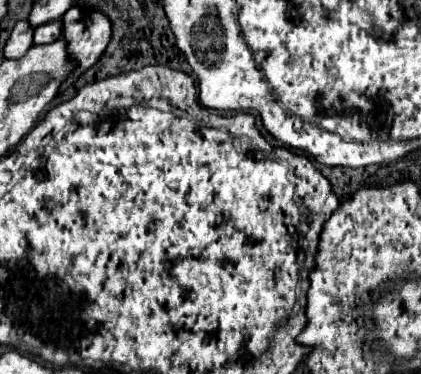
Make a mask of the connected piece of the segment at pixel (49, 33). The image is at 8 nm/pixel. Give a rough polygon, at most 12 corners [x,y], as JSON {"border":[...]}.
{"border":[[60,21],[36,27],[34,45],[62,37]]}

